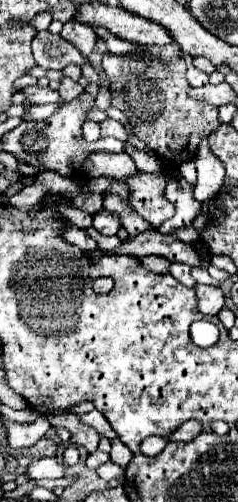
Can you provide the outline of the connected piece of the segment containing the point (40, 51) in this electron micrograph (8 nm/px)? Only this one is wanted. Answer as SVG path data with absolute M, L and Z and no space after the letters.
M41 30L33 38L33 58L37 66L53 70L63 70L67 64L81 66L83 62L87 62L87 58L81 56L77 48L73 48L61 36L51 34L49 30Z

